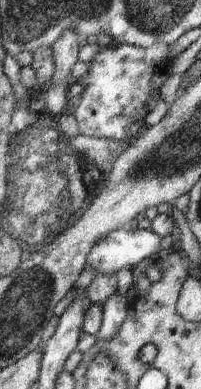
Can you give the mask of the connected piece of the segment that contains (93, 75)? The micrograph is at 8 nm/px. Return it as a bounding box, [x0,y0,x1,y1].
[74,44,170,140]

